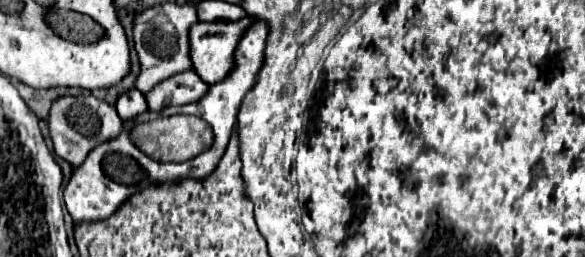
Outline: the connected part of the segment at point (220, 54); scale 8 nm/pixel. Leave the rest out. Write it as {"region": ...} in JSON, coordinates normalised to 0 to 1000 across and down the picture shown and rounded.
{"region":[[[414,70],[410,86],[335,86],[325,117],[325,195],[328,195],[328,272],[352,319],[369,327],[383,311],[400,265],[400,195],[417,132],[417,117],[431,93],[431,70]]]}

